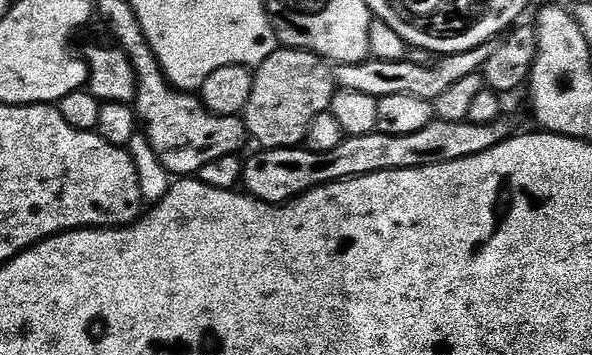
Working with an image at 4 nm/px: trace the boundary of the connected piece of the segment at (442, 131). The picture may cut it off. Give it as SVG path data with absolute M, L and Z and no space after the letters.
M434 119L430 125L423 127L423 131L415 131L415 135L387 135L376 132L371 135L346 137L343 143L339 143L339 147L335 147L335 151L322 153L304 147L261 149L253 158L245 161L243 189L258 201L266 201L268 205L283 205L320 185L330 185L336 181L346 181L379 171L418 169L424 165L467 159L506 140L511 133L507 121L502 119L492 125L472 125L469 120L447 123Z

